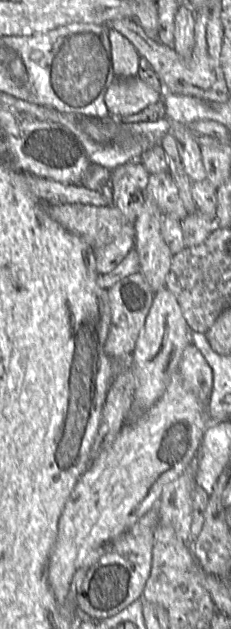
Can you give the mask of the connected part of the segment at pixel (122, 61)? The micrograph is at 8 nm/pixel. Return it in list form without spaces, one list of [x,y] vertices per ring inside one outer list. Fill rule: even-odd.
[[[115,29],[108,30],[111,63],[117,79],[137,76],[141,57],[134,45]]]

